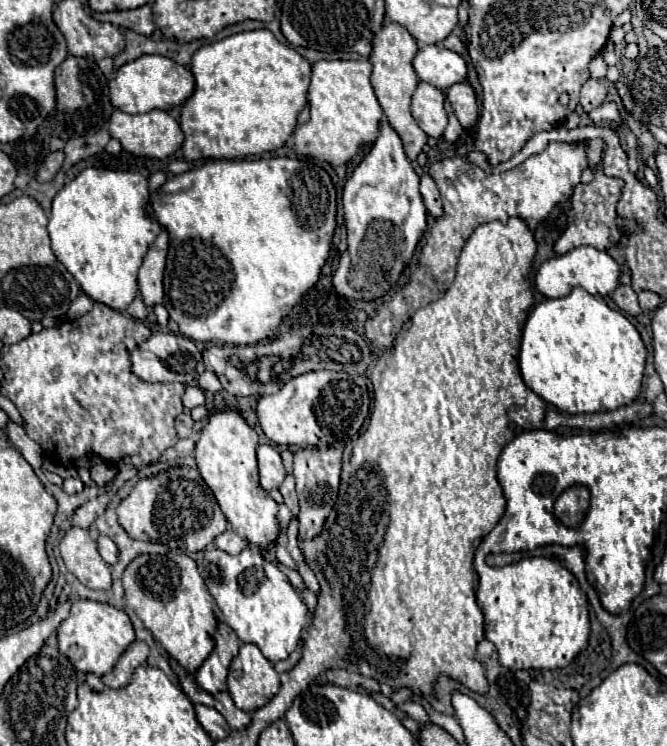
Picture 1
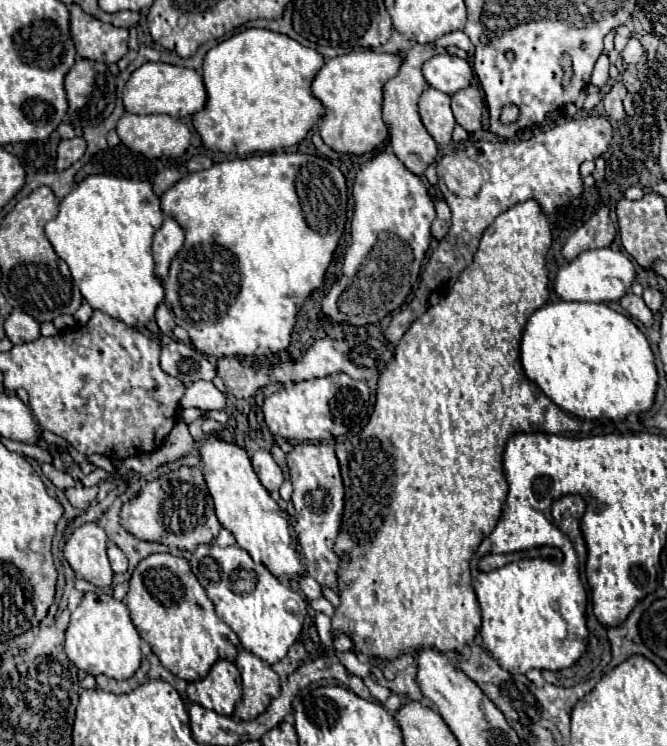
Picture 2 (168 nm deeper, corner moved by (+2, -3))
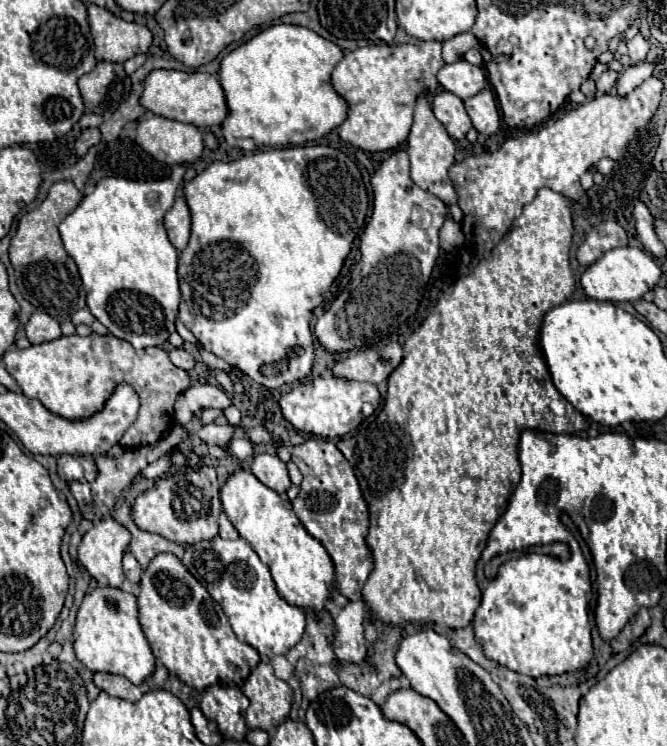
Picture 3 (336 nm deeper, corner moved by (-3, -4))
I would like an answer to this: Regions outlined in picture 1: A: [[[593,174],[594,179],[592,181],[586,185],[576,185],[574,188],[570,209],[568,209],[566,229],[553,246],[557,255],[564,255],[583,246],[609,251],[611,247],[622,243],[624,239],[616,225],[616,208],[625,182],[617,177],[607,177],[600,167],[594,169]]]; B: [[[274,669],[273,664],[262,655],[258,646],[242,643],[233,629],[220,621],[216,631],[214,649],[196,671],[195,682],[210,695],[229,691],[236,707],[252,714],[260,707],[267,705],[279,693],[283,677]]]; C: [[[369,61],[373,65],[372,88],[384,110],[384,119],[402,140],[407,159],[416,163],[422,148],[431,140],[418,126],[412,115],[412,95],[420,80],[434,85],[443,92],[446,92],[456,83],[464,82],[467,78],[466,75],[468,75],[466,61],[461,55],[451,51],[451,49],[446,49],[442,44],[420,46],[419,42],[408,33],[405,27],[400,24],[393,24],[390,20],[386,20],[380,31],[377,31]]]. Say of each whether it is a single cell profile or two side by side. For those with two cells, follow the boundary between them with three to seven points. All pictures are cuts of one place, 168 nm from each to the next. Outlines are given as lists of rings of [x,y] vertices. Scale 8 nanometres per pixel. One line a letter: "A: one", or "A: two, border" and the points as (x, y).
A: one
B: two, border (242, 643), (238, 647), (237, 655), (229, 666), (226, 676), (227, 689)
C: two, border (421, 46), (412, 59), (412, 66), (421, 79)

